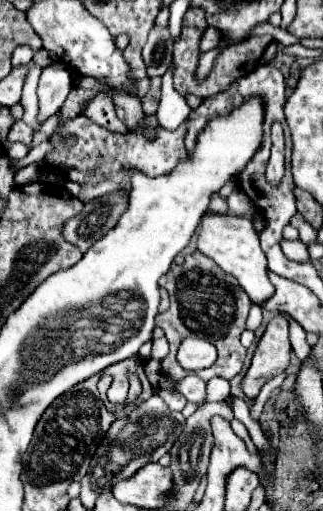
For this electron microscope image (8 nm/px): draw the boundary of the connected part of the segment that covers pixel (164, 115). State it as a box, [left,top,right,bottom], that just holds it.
[155,67,191,131]

